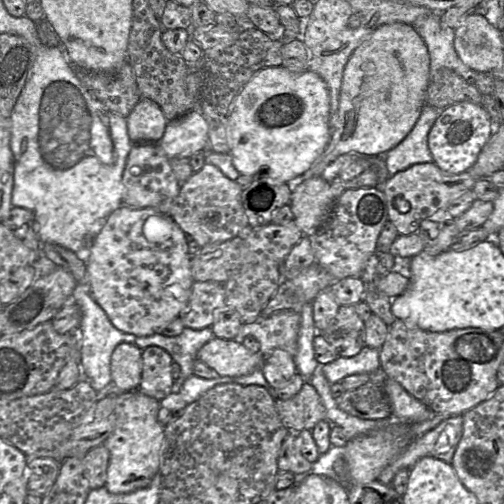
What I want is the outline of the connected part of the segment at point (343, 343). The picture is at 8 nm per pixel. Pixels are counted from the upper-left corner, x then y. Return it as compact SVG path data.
M355 305L340 306L328 328L318 333L322 333L342 357L357 355L365 345L365 322L357 314Z

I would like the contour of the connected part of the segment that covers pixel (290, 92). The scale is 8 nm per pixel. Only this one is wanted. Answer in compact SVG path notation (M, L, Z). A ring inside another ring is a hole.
M283 66L263 67L245 84L229 109L227 139L234 167L240 174L294 184L327 147L331 137L329 116L329 90L318 74L311 70L292 73Z

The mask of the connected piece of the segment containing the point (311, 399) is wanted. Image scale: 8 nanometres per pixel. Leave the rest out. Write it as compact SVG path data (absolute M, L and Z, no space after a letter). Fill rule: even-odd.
M307 381L304 382L301 390L288 400L274 399L277 412L290 432L312 430L321 420L326 419L326 410L316 389Z

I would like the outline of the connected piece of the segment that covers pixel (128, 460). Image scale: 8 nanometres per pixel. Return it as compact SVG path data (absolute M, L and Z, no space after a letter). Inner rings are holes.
M139 389L117 393L115 397L115 428L102 444L109 450L110 454L104 487L109 492L118 494L129 493L148 486L152 478L158 473L164 439L164 426L157 419L159 401L155 398L145 395Z

